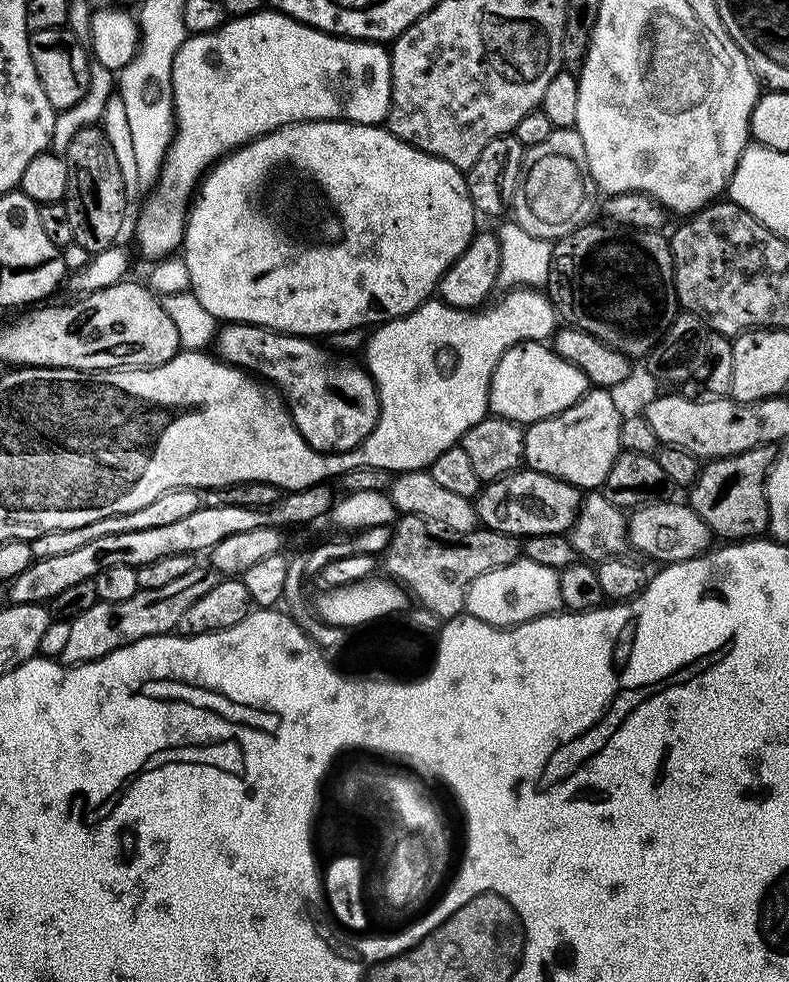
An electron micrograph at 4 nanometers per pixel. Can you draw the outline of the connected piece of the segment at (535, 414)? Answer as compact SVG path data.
M547 343L513 344L502 353L492 371L488 410L491 415L527 426L566 411L577 404L589 388L586 374L582 374L582 370L578 370L578 366L569 360L562 359Z

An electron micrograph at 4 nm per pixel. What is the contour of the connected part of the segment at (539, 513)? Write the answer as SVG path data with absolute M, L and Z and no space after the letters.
M524 466L487 481L481 487L479 496L475 497L474 507L483 527L507 536L527 538L538 534L567 533L580 513L581 499L581 489L573 484Z

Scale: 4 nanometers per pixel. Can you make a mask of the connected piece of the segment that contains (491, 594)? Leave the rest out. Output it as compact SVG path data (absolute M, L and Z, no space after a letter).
M521 558L510 562L510 566L498 566L486 574L478 574L474 582L464 591L464 612L495 628L512 628L527 620L547 616L561 607L558 594L557 569L542 566L538 562Z

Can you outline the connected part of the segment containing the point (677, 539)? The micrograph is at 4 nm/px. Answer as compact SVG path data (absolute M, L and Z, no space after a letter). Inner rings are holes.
M653 502L639 505L627 517L628 542L634 549L641 552L641 557L649 556L652 560L660 560L661 565L682 562L709 551L713 543L712 531L702 522L702 518L692 511L687 503L668 504L669 502Z

